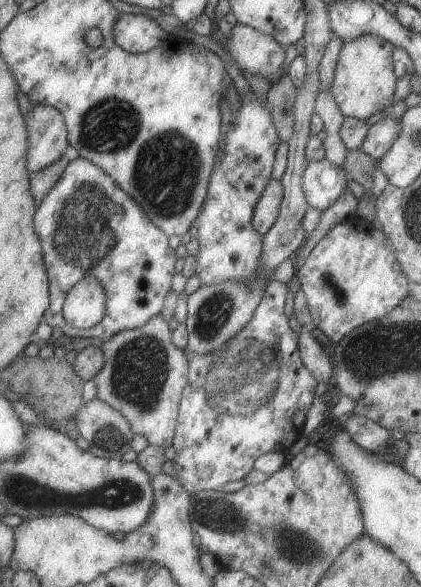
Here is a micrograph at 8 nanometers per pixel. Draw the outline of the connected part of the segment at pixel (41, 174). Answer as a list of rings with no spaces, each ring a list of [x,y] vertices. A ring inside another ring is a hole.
[[[71,144],[60,161],[47,168],[31,174],[32,195],[35,196],[36,207],[40,207],[52,188],[63,178],[68,166],[78,158],[79,151]]]

